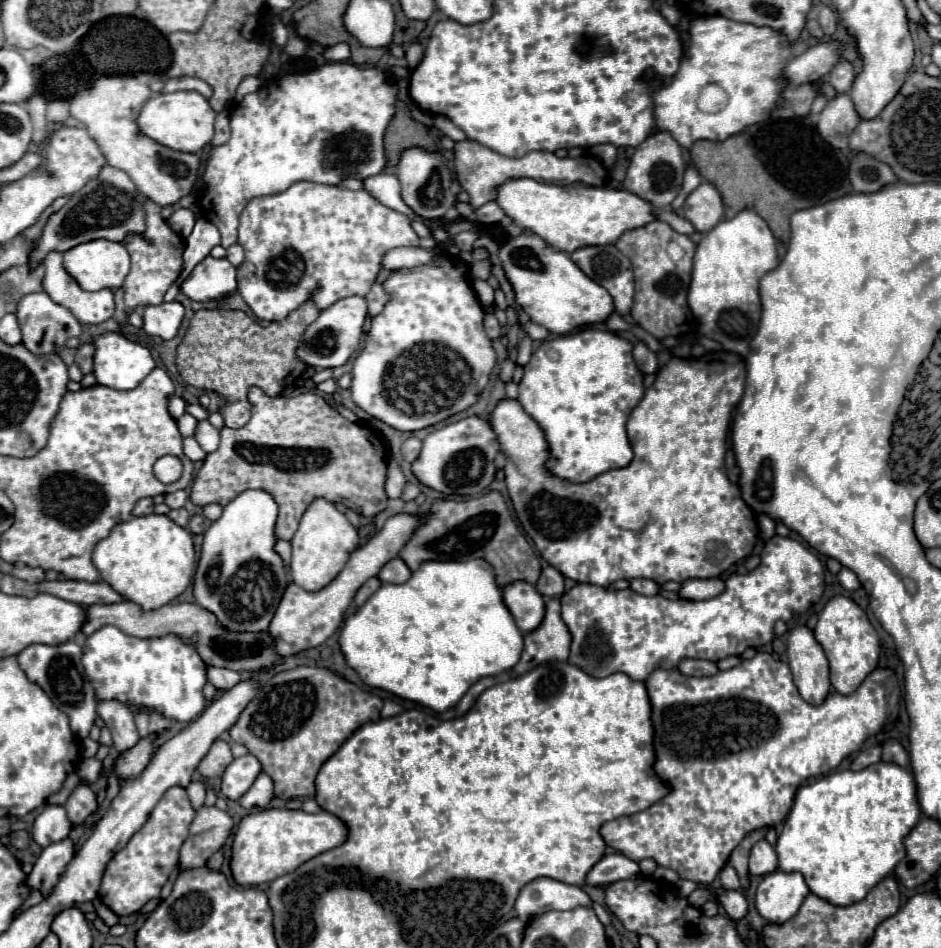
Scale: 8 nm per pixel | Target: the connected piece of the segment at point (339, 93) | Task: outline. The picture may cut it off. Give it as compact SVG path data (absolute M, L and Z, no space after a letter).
M326 63L304 75L288 75L272 85L250 93L230 115L232 135L228 143L212 147L206 159L206 191L198 199L200 215L214 223L222 235L222 247L228 249L238 239L238 215L254 197L286 191L298 181L338 185L344 177L366 179L386 171L384 131L394 115L396 85L386 81L378 67L358 67L354 63Z

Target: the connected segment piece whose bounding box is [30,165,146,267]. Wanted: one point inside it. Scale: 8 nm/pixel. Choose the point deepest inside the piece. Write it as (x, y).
(109, 207)

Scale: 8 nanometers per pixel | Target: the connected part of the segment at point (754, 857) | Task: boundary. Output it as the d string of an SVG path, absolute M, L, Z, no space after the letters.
M762 839L752 847L750 853L750 875L768 875L770 871L776 871L778 857L774 847Z

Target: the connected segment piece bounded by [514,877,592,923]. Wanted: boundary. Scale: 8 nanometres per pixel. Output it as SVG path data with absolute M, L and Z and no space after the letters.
M538 877L520 891L514 911L518 919L528 923L532 917L546 911L568 911L580 905L592 905L590 897L582 891L582 887L568 885L550 877Z

